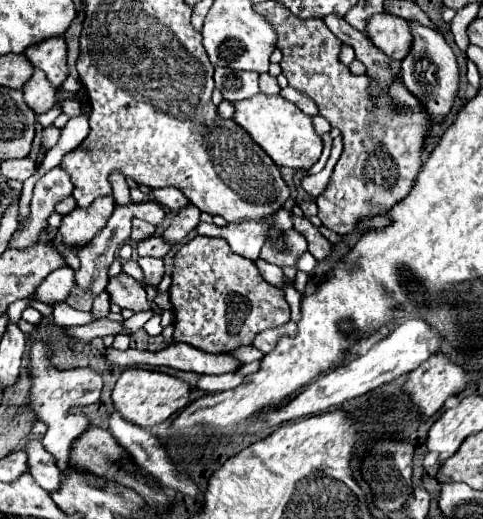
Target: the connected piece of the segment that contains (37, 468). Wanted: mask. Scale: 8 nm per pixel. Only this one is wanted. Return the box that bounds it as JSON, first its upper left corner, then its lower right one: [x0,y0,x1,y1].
[26,441,62,493]

